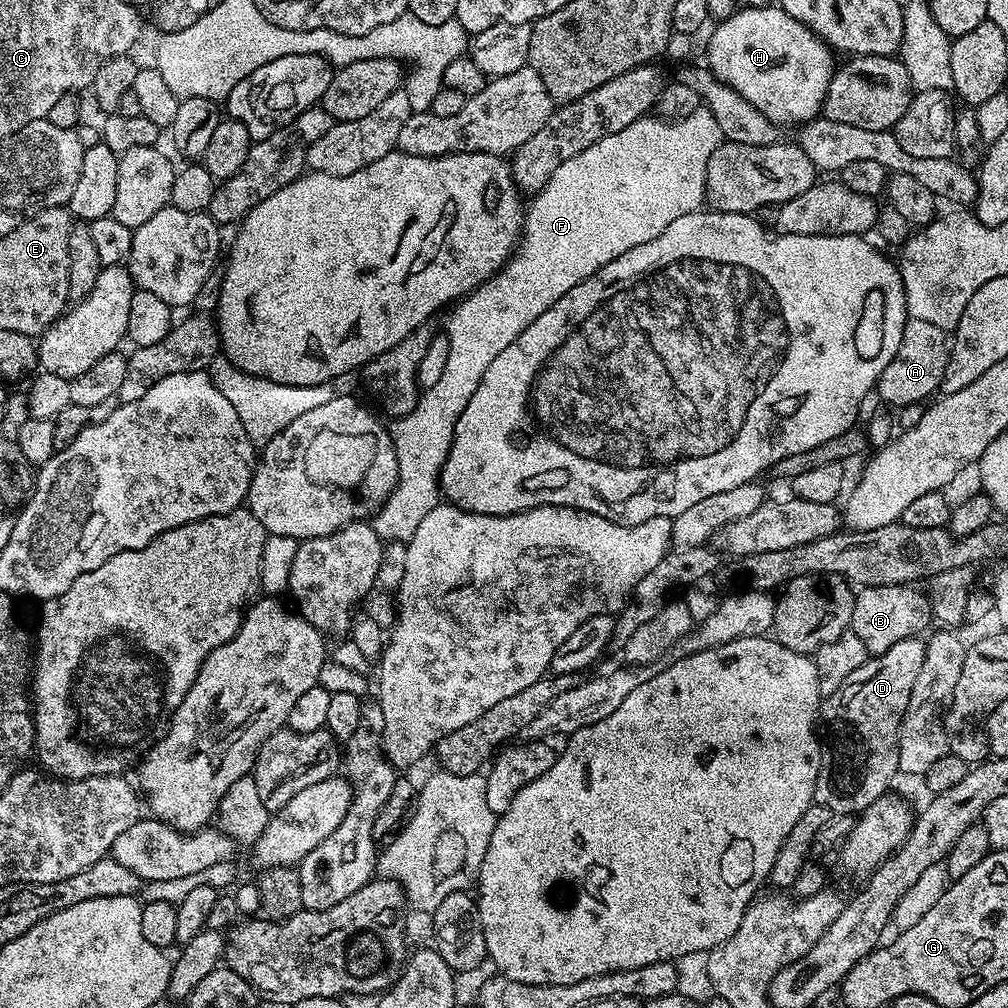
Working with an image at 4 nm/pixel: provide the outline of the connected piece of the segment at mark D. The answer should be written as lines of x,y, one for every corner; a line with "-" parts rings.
920,636
908,637
904,641
900,641
891,646
885,653
873,655
865,664
858,666
858,670
854,670
854,674
850,674
850,678
846,678
846,682
842,682
842,686
834,695
827,697
819,705
818,720
822,725
822,731
818,736
818,767
816,769
816,791
814,793
815,803
826,806
833,814
842,816
852,816
865,812
877,798
885,795
889,791
888,788
892,784
892,779
898,776
900,772
900,763
898,762
898,734
902,726
902,718
906,714
906,710
910,706
910,694
914,690
914,686
918,682
918,674
922,674
922,662
926,658
926,643

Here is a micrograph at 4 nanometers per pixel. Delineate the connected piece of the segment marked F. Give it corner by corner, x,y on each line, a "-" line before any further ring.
649,114
641,120
630,122
630,126
626,126
626,130
618,130
618,134
603,136
601,140
594,142
594,146
586,146
586,150
582,150
582,154
574,154
574,158
566,158
566,162
562,162
562,166
558,166
558,170
554,170
554,174
550,174
544,189
531,197
532,205
529,203
524,213
524,227
520,234
520,242
517,244
515,252
508,257
508,263
496,275
490,277
485,284
477,286
473,292
468,293
451,309
451,312
453,311
452,317
449,318
448,329
446,329
446,335
450,342
450,355
446,358
446,367
442,369
442,378
438,378
438,382
434,382
434,386
423,389
414,410
410,410
410,414
405,416
395,417
393,424
396,425
391,425
392,445
398,458
398,483
396,483
396,489
388,495
388,501
370,520
372,529
380,535
381,540
385,542
411,540
414,530
418,530
422,518
426,518
426,514
430,514
430,510
436,508
442,496
440,471
452,445
454,426
458,422
462,410
466,410
466,402
470,402
474,390
478,390
478,382
482,382
482,374
486,374
486,366
490,366
490,362
494,362
494,358
498,358
498,354
502,354
502,350
506,350
506,346
510,346
510,342
514,342
514,338
518,338
522,334
522,330
526,330
530,326
530,322
542,318
542,314
546,314
546,310
550,310
550,306
554,306
554,302
558,302
558,298
562,298
566,293
571,292
574,286
578,286
583,280
590,278
598,270
602,270
602,266
606,266
606,262
614,262
614,258
626,254
626,250
634,250
634,246
638,246
642,242
650,242
650,238
658,238
662,234
662,230
666,230
666,226
670,226
670,222
674,222
674,218
682,218
682,214
684,214
683,149
680,128
676,124
670,125
667,119
657,118
655,115

